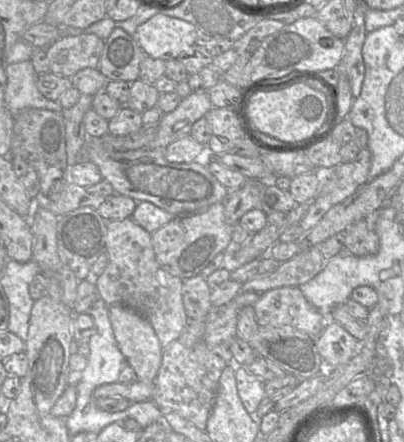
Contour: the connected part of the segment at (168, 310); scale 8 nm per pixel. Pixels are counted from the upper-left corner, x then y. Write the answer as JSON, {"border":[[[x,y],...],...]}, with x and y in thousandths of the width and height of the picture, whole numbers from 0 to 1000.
{"border":[[[327,493],[265,500],[260,570],[267,597],[238,638],[248,672],[267,692],[309,690],[354,713],[384,747],[401,787],[413,785],[468,726],[450,672],[455,633],[401,606],[384,581],[376,532]]]}

